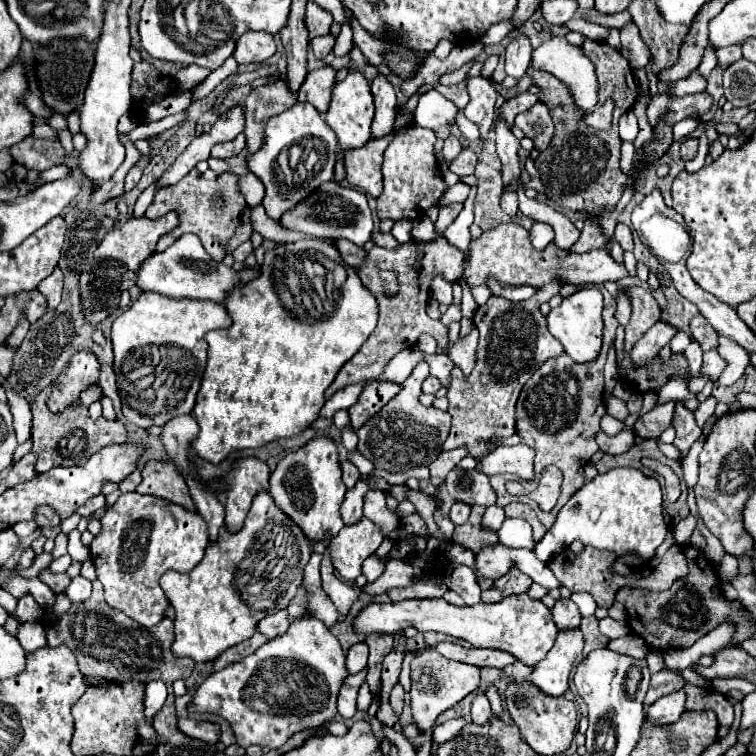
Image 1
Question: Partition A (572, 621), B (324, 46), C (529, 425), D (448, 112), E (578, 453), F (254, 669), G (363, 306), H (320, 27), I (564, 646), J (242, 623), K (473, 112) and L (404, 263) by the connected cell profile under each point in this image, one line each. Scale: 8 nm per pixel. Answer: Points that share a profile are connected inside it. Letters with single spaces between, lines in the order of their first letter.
A
B
C E
D
F
G
H
I
J
K
L

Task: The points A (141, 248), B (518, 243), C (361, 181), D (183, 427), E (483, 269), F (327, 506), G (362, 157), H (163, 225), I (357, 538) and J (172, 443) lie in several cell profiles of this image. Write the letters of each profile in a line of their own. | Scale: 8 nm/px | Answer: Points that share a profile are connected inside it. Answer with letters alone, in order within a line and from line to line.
A H
B E
C G
D J
F
I

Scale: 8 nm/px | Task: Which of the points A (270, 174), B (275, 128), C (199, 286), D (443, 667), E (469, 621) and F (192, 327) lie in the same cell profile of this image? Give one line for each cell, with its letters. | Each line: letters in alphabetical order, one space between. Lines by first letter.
A B
C
D
E
F

